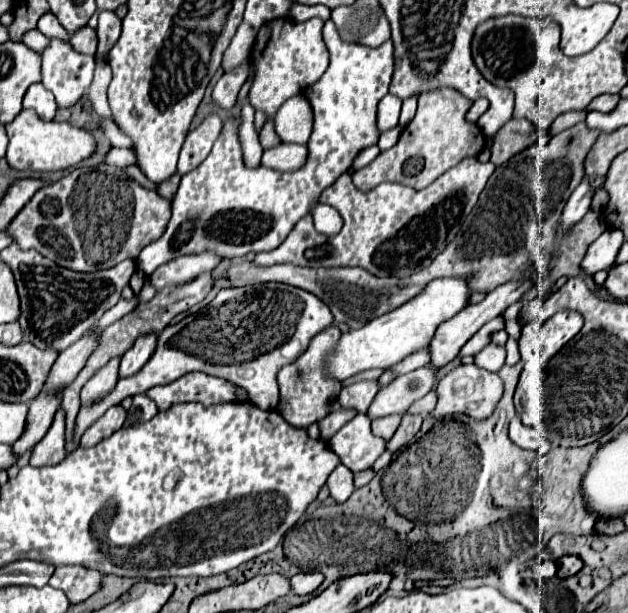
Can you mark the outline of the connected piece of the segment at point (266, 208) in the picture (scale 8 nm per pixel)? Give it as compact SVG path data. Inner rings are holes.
M331 20L325 22L323 28L323 38L327 44L327 50L331 54L331 64L325 70L325 74L311 84L309 88L303 90L303 96L309 98L309 104L313 108L313 132L309 138L309 154L307 162L295 170L295 172L279 172L267 166L257 166L257 168L247 168L243 164L243 152L237 136L237 122L235 120L225 120L219 138L215 140L209 156L191 172L187 172L181 178L179 190L173 198L173 216L167 224L165 234L151 242L137 258L137 266L151 276L153 270L157 270L161 264L183 256L183 254L197 254L201 250L213 250L215 254L221 254L223 258L235 258L235 256L245 256L245 254L259 254L259 252L269 252L275 250L287 234L293 230L293 226L299 222L301 216L307 212L313 212L313 222L316 230L321 234L337 234L341 230L341 216L337 210L331 206L319 204L317 198L319 194L329 188L341 174L345 174L355 156L367 148L377 144L379 140L379 130L377 130L377 104L379 100L389 92L389 82L395 70L393 62L393 42L387 40L377 48L369 48L363 44L351 44L343 42L337 34L337 28Z

